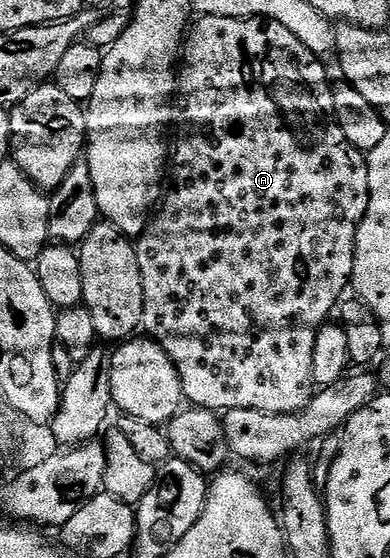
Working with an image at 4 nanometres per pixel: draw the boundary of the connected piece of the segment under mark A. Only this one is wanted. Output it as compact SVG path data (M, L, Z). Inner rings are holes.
M201 16L200 19L188 29L187 39L183 45L183 63L179 68L179 104L181 100L181 137L177 144L171 148L171 175L167 180L167 187L163 192L163 199L159 207L152 213L149 225L145 227L145 233L136 237L137 257L139 258L139 274L143 278L143 318L141 328L148 339L156 344L171 358L175 370L179 374L182 397L190 405L198 408L211 408L214 410L228 410L231 408L254 408L264 412L298 412L311 402L315 385L311 374L311 354L315 354L315 338L319 330L330 319L329 311L338 307L339 301L346 295L353 279L353 255L355 254L355 242L357 241L357 228L361 225L361 219L367 214L369 205L369 162L366 153L359 151L351 142L347 142L347 134L337 125L335 114L335 102L333 101L334 85L329 84L329 76L325 73L326 65L318 60L287 26L283 26L274 20L267 20L259 16L250 16L244 20L239 18L227 18L226 16Z

